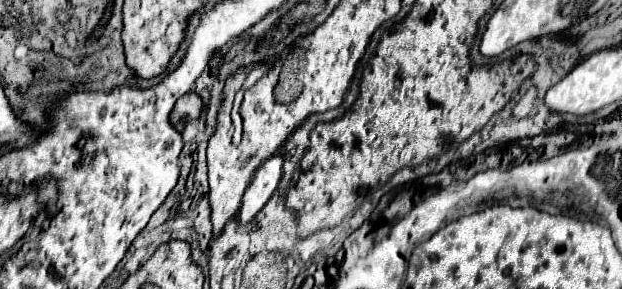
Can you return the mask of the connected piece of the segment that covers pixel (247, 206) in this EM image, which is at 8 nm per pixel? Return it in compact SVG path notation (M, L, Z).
M275 152L259 166L259 170L255 172L251 184L243 194L243 202L237 214L239 224L247 224L267 204L267 200L271 198L273 190L281 180L281 174L283 174L283 156Z

